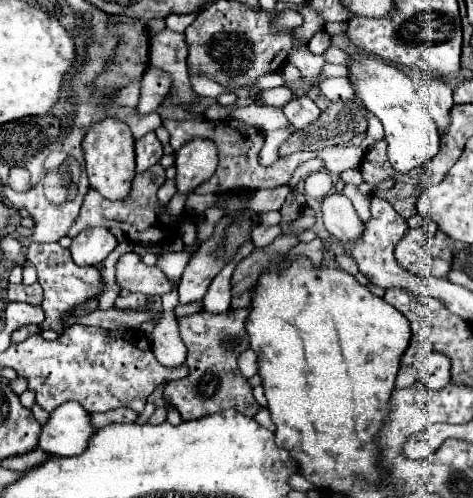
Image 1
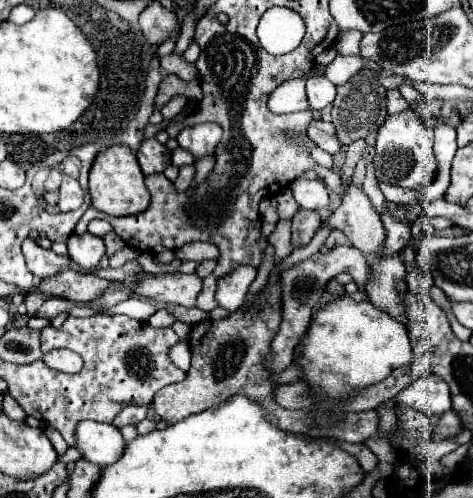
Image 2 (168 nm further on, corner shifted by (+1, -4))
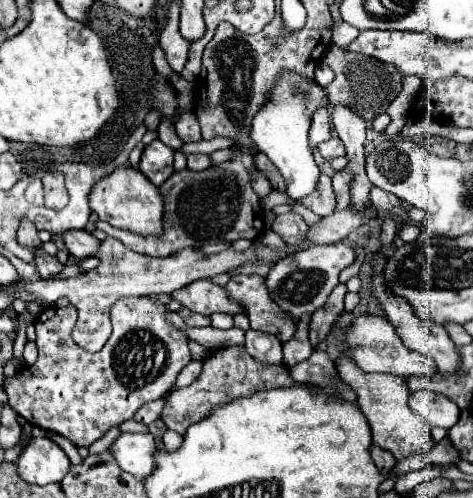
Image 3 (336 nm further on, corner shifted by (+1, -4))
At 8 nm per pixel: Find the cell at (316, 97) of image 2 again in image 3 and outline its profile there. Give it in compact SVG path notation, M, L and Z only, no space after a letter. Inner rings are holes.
M320 108L316 114L314 114L314 124L310 128L310 144L312 148L318 146L320 142L326 142L330 140L332 134L330 134L330 118L328 118L328 110L326 108Z

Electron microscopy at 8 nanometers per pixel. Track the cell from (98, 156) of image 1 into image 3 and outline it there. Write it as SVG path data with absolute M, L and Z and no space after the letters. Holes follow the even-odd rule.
M118 168L110 176L102 178L90 194L90 208L100 216L100 220L108 222L120 230L132 230L132 234L140 234L144 238L160 234L164 230L164 202L160 190L144 178L142 172L134 168Z

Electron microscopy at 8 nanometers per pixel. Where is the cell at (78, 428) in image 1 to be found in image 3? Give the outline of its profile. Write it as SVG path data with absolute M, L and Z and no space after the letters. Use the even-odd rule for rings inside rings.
M120 434L120 438L110 446L116 462L122 470L134 474L136 478L148 478L154 470L156 440L148 434Z

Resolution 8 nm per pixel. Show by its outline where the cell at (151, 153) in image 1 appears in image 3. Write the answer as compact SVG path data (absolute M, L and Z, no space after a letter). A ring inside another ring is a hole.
M154 140L150 146L144 148L138 170L150 182L154 182L154 186L160 186L174 172L172 162L174 162L174 150L170 146L166 146L166 144L162 144L160 140Z

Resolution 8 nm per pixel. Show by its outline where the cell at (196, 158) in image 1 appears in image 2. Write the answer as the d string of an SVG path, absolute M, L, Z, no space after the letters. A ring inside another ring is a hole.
M196 124L188 126L178 134L178 144L188 150L194 160L200 160L204 156L214 156L216 146L220 144L222 130L216 124Z

